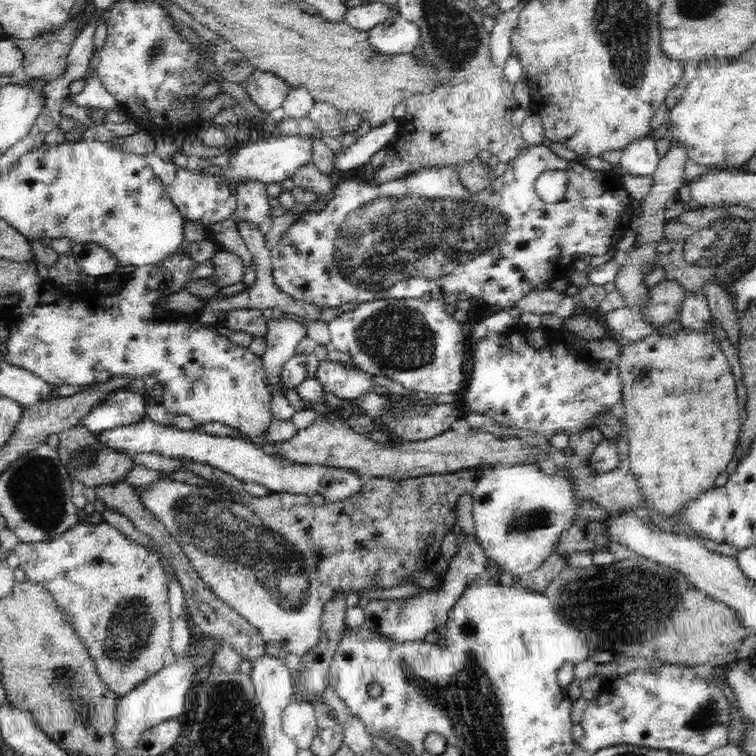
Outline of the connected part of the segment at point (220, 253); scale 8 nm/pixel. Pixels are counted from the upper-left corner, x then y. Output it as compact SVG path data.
M218 246L217 253L209 262L214 266L214 271L207 279L213 284L218 286L238 284L244 276L245 266L242 258L221 246Z

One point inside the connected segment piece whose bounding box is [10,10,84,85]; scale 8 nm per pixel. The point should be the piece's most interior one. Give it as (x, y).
(45, 58)

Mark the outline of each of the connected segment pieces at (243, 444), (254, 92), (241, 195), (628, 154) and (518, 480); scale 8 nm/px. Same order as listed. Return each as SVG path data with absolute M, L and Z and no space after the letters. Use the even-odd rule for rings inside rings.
M148 417L130 426L116 426L112 430L96 434L97 439L104 445L127 455L137 452L158 453L168 458L190 459L192 461L212 465L236 478L243 483L258 482L271 492L290 492L314 496L324 496L326 501L346 500L354 496L364 486L365 479L361 475L342 468L325 467L318 464L290 463L286 459L270 455L252 441L231 436L218 436L205 433L203 430L192 431L166 428L156 424Z
M255 70L246 82L246 90L248 90L248 96L252 98L252 102L258 106L260 111L264 111L264 115L267 117L273 110L282 107L291 88L283 78L272 72Z
M252 179L251 182L238 183L236 192L237 210L234 217L255 224L257 230L261 230L262 223L272 219L266 184Z
M650 137L634 140L623 150L615 174L618 176L653 176L660 162L656 142Z
M503 461L484 466L483 474L472 488L473 520L475 525L475 538L482 545L486 557L491 563L496 562L502 572L514 576L512 588L522 588L524 575L540 570L540 566L546 562L555 550L555 544L559 543L560 535L571 527L576 520L578 504L572 496L572 486L566 480L566 472L558 467L556 476L542 474L536 465L530 465L527 461L521 464L503 464Z

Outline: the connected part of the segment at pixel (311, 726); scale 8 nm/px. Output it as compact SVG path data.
M294 701L282 711L281 721L284 733L300 750L309 748L317 732L314 706Z

